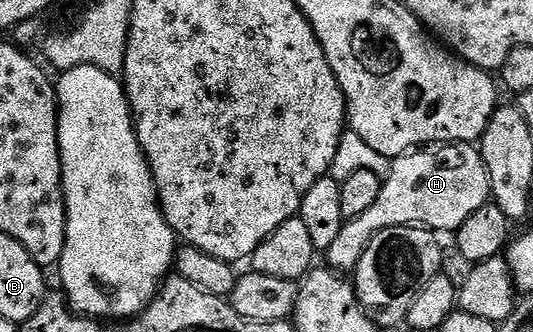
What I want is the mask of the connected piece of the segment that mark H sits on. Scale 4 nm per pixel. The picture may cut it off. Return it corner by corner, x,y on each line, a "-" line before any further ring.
452,142
435,150
410,151
392,160
379,198
364,215
346,221
331,247
324,250
323,257
329,260
326,261
328,268
342,275
352,274
359,259
363,259
363,251
367,251
371,239
375,239
379,231
400,225
415,225
430,231
456,231
472,212
490,201
487,167
476,144

